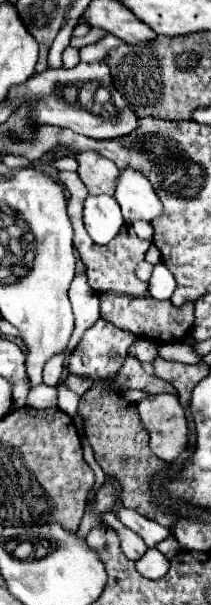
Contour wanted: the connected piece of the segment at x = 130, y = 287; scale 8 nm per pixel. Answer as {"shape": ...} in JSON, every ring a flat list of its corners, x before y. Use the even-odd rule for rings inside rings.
{"shape":[[62,171,58,175,58,179,60,179,60,183,64,183,64,187,68,191,68,215,70,215,72,227,74,227,74,247,76,247,76,251,80,253,82,261,88,267,86,277,88,277,90,287,96,293,114,291,114,293,124,293,124,295,130,295,130,297,146,295,148,293,148,283,140,281,136,277,136,267,138,267,140,261,144,261,144,255,146,255,150,243,148,241,140,241,132,229,124,229,108,245,96,245,88,237,88,233,84,229,84,221,82,221,82,207,84,207,84,199,86,199,84,183,80,181,78,173,68,173,68,171]]}

